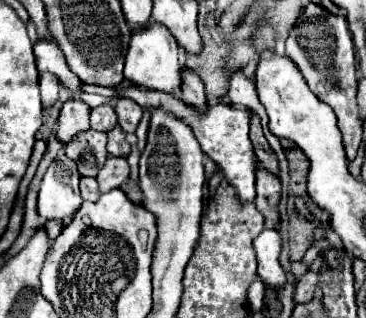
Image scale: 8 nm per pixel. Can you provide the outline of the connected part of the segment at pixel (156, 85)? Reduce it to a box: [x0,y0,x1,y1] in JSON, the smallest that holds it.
[124,23,182,95]

